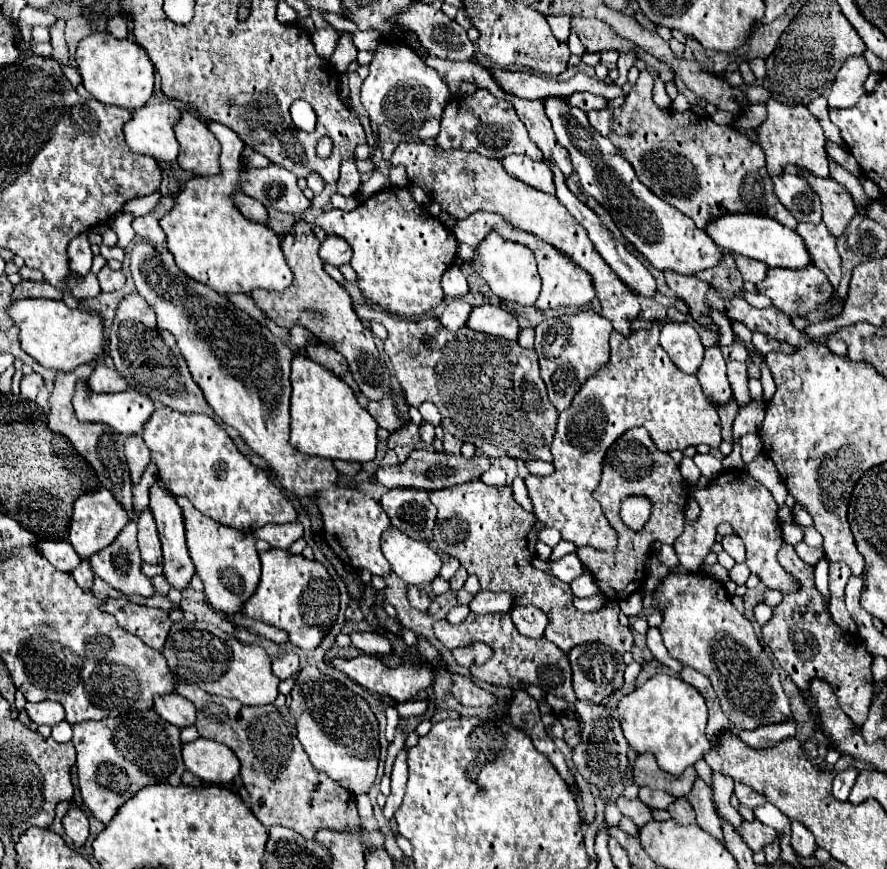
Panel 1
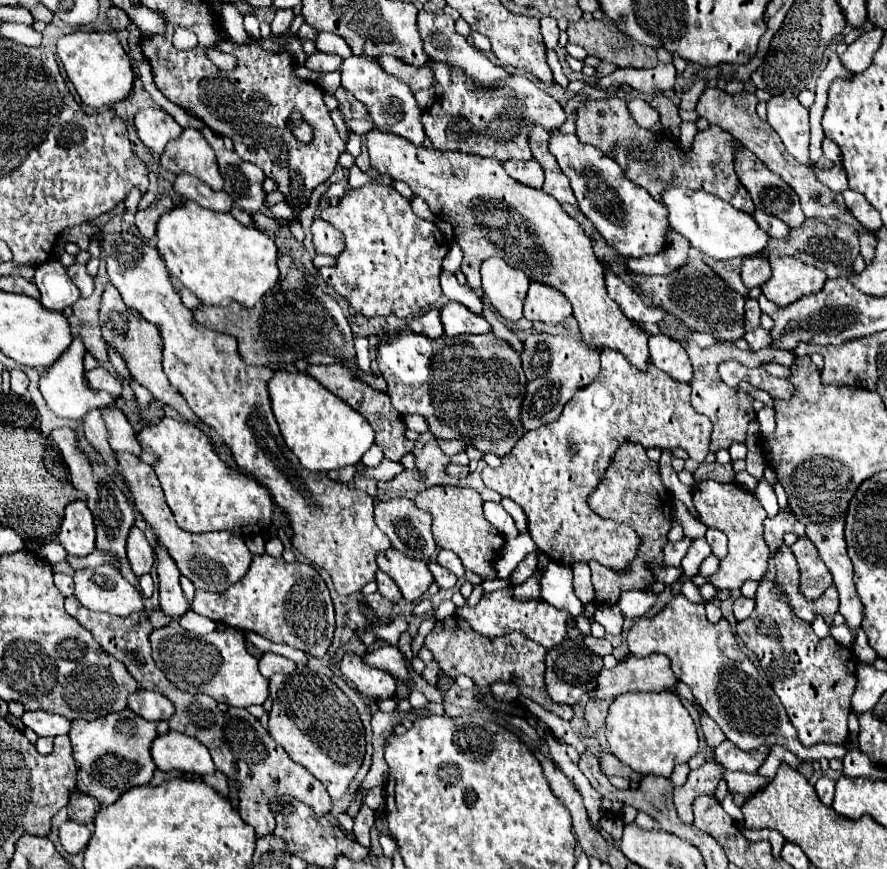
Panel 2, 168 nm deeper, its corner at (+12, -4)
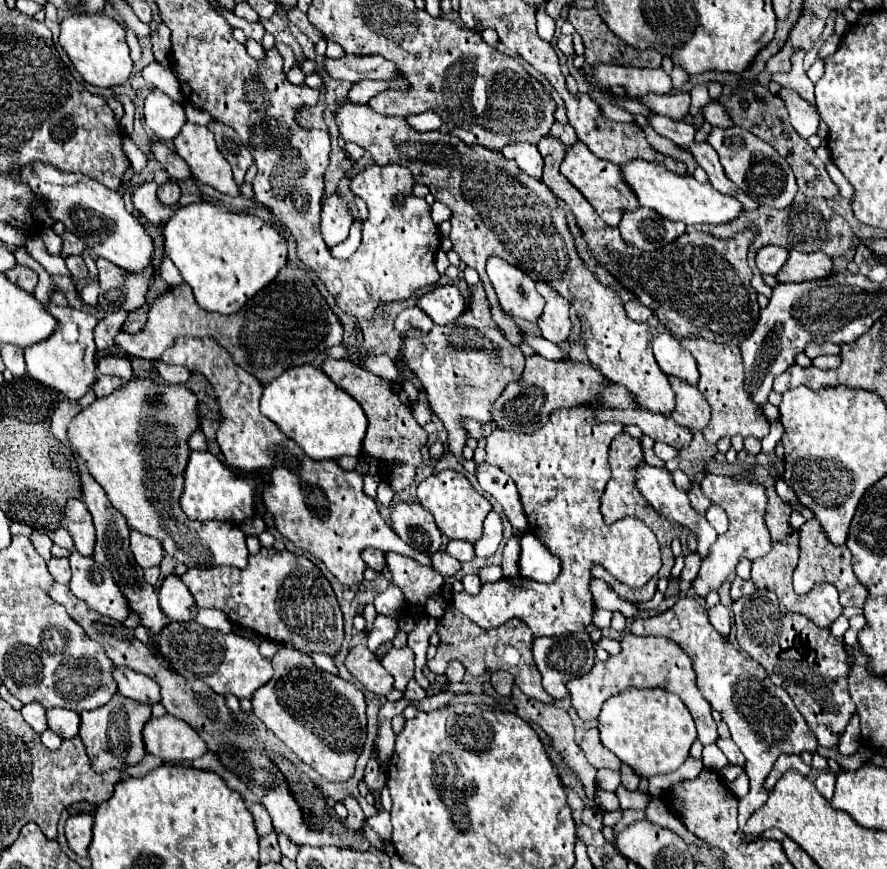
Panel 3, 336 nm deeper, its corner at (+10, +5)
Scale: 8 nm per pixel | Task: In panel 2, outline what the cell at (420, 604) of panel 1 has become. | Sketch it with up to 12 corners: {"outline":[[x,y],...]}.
{"outline":[[376,570],[378,592],[392,600],[400,600],[396,582],[382,570]]}

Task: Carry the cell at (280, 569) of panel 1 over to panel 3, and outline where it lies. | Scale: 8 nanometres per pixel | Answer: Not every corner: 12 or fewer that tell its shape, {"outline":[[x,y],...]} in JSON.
{"outline":[[262,547],[244,569],[192,567],[198,607],[334,657],[342,613],[304,555]]}

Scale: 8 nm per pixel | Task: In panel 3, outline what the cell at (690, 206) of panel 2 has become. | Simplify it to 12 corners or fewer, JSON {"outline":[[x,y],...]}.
{"outline":[[622,165],[640,205],[686,225],[724,225],[744,211],[692,175]]}

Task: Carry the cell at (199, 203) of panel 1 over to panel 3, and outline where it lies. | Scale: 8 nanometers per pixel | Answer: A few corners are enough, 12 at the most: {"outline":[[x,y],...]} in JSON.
{"outline":[[202,201],[164,225],[200,307],[240,311],[286,265],[256,215]]}

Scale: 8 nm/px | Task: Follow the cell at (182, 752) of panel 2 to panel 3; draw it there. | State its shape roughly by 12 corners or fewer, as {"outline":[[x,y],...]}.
{"outline":[[164,715],[144,727],[146,751],[166,763],[208,747],[184,721]]}

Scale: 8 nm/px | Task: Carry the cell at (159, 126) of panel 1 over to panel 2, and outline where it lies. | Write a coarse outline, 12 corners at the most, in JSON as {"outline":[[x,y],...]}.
{"outline":[[162,108],[134,116],[138,138],[152,152],[182,134]]}

